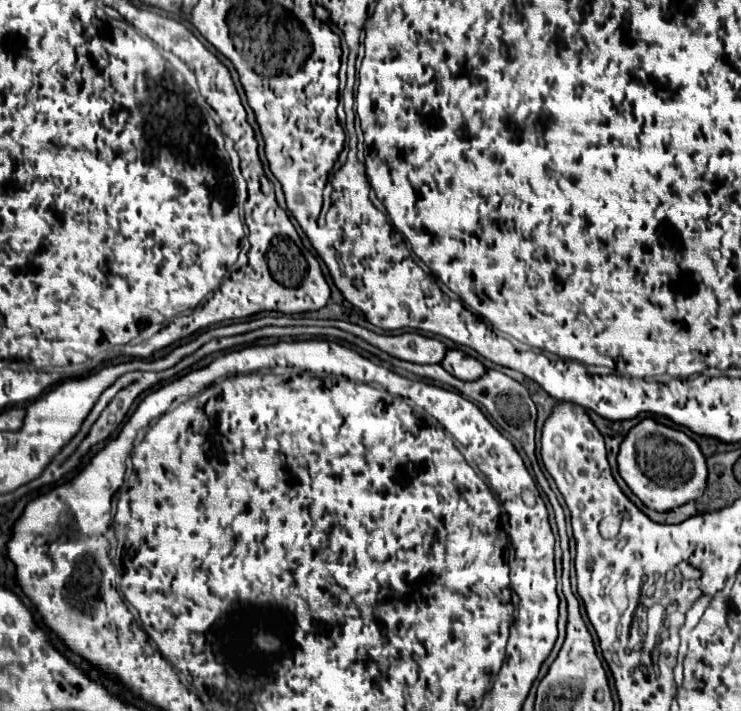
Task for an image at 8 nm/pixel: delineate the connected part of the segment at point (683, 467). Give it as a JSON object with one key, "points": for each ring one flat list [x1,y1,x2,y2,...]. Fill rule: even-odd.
{"points":[[647,418,639,422,623,440,619,456,619,474,633,490,633,494,647,506,659,512,673,510,687,502,697,500,707,482,707,466,699,446,681,430,657,424]]}

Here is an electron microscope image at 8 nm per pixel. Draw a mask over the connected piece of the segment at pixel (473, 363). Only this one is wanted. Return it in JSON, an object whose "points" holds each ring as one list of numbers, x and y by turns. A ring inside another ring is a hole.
{"points":[[447,350,447,356,441,362,441,366,451,376,457,376,459,380,477,380,479,376,483,376,487,372,479,360,467,356,461,350]]}

